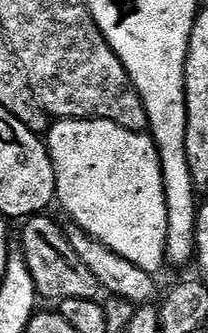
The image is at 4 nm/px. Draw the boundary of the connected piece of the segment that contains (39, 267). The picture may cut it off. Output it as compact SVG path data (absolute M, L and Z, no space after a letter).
M36 216L26 219L22 223L23 235L19 242L21 252L25 256L25 264L29 264L29 272L33 276L35 293L40 299L52 298L55 304L65 300L85 300L86 298L98 299L101 294L101 287L97 276L85 268L81 256L73 252L69 244L64 227L58 226L48 216Z

